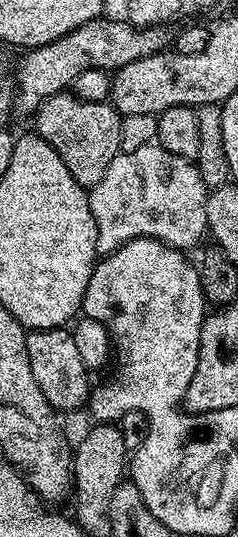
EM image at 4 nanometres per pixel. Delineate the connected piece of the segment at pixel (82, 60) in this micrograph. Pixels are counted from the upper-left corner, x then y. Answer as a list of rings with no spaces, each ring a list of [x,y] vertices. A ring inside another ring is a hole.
[[[99,18],[64,34],[64,38],[56,38],[56,42],[48,42],[39,48],[31,48],[25,53],[26,56],[19,64],[16,64],[16,104],[20,109],[30,108],[37,110],[48,98],[52,98],[58,92],[67,91],[76,82],[76,77],[83,70],[99,68],[108,73],[128,66],[128,62],[136,62],[140,58],[148,58],[152,54],[169,49],[172,44],[171,33],[165,27],[157,28],[135,28],[133,24],[125,19],[106,20]]]

